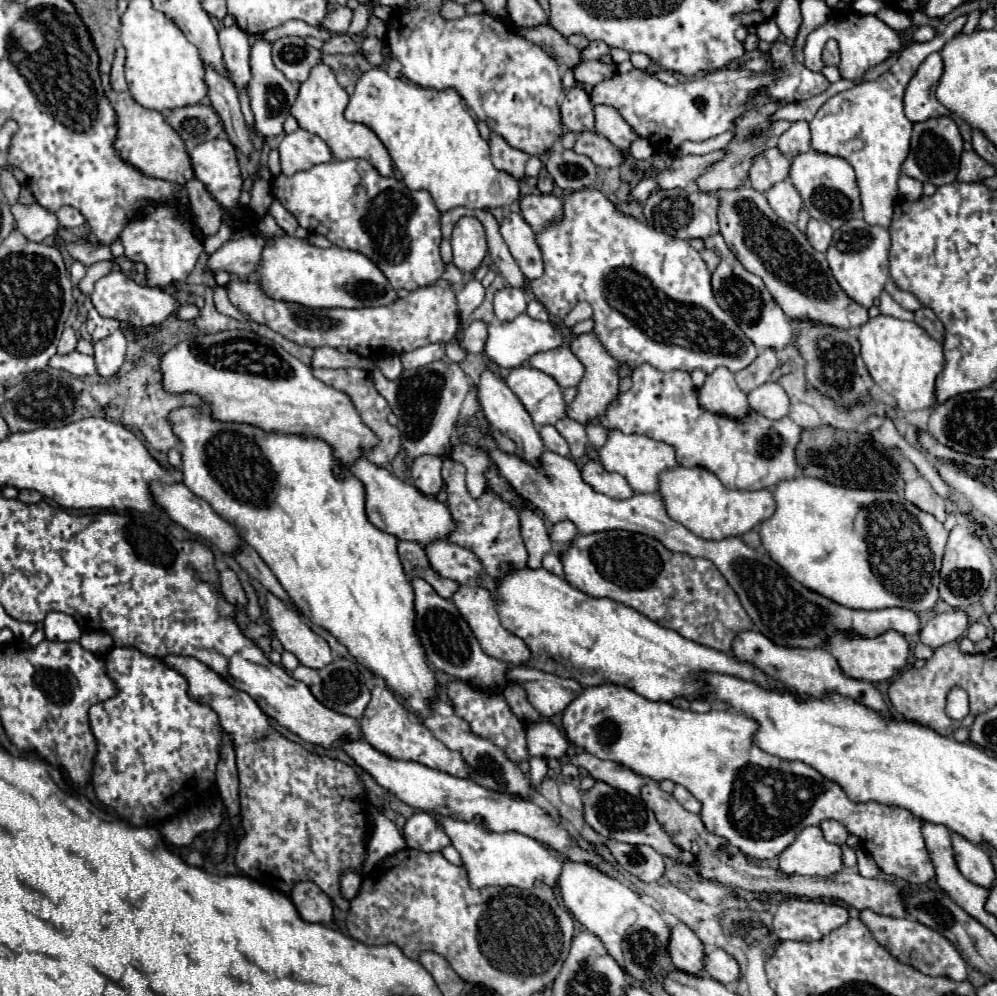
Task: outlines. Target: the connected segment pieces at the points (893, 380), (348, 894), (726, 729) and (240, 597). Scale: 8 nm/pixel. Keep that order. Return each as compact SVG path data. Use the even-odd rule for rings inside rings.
M878 315L862 325L858 341L862 345L862 359L880 389L896 397L898 407L904 411L928 409L936 403L936 377L944 367L942 345L936 343L914 321Z
M348 871L340 877L340 889L342 889L342 895L346 899L352 899L360 889L362 879L358 877L356 871Z
M596 685L584 687L580 695L564 709L562 727L570 743L586 749L598 759L616 761L636 771L636 775L650 777L654 781L670 779L672 783L684 785L702 803L700 819L704 827L710 833L728 839L746 857L774 859L796 839L796 835L800 835L804 827L820 825L820 821L824 819L836 819L852 835L860 837L864 851L874 857L884 873L916 885L928 883L936 875L924 843L922 821L916 815L906 809L888 807L876 801L852 803L836 783L824 779L816 769L800 761L784 761L780 757L764 753L752 743L756 721L742 713L726 709L694 713L690 709L674 707L666 701L650 701L628 687Z
M224 569L220 573L220 581L222 581L222 593L230 603L234 603L236 607L244 607L248 603L248 597L240 585L240 579L232 569Z

